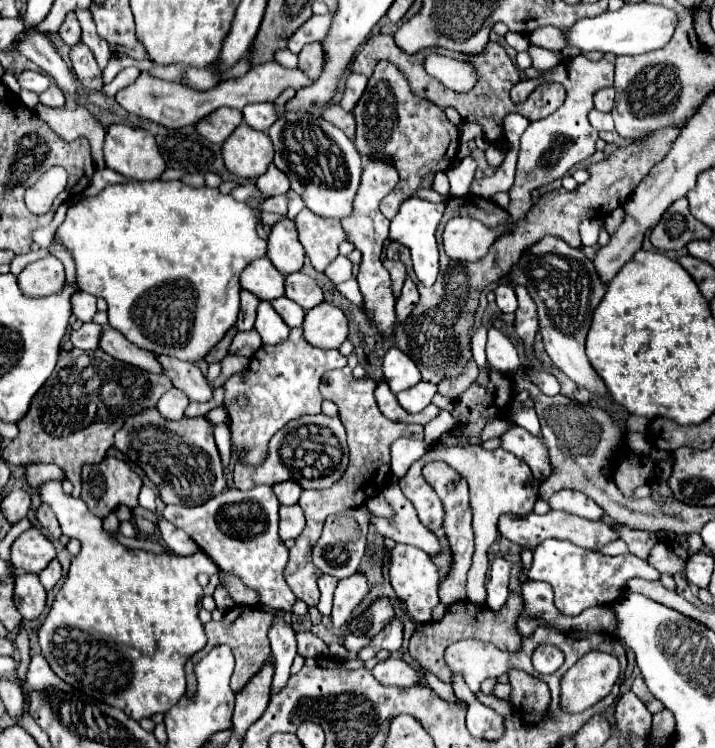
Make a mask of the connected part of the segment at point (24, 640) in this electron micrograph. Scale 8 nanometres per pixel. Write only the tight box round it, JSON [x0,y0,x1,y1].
[15,630,29,678]

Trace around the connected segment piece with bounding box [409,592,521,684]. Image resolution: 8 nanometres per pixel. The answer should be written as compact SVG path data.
M509 592L507 602L497 612L487 608L487 606L477 606L477 604L473 604L469 600L455 602L455 604L451 604L447 608L445 616L439 622L429 622L429 624L423 624L423 626L419 626L415 630L415 634L409 640L409 654L411 654L413 660L419 662L419 666L423 670L427 670L427 672L431 670L431 674L435 674L439 680L451 684L451 670L443 660L445 648L449 644L457 642L457 640L475 638L475 640L491 642L493 646L497 646L502 651L517 651L521 647L521 636L519 636L519 632L515 628L519 612L521 612L521 596L515 594L515 592Z

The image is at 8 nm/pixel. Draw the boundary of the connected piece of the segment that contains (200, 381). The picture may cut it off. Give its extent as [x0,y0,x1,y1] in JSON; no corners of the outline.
[157,356,213,402]

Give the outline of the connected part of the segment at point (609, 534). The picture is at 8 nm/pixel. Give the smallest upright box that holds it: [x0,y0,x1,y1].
[499,510,619,552]

